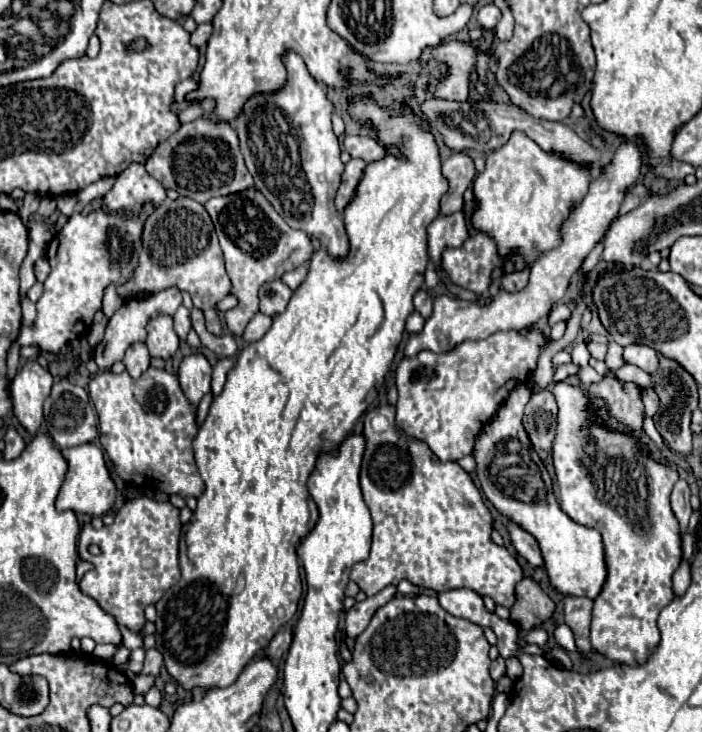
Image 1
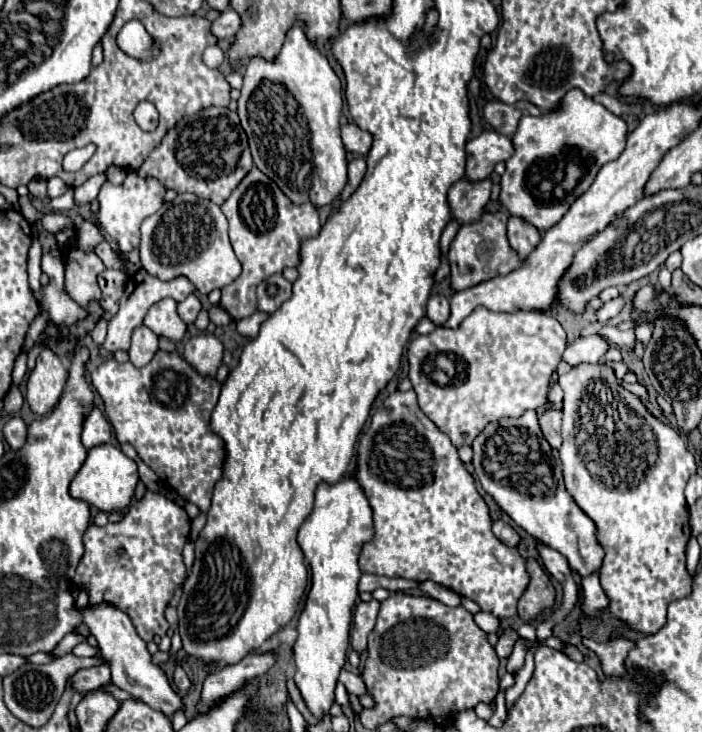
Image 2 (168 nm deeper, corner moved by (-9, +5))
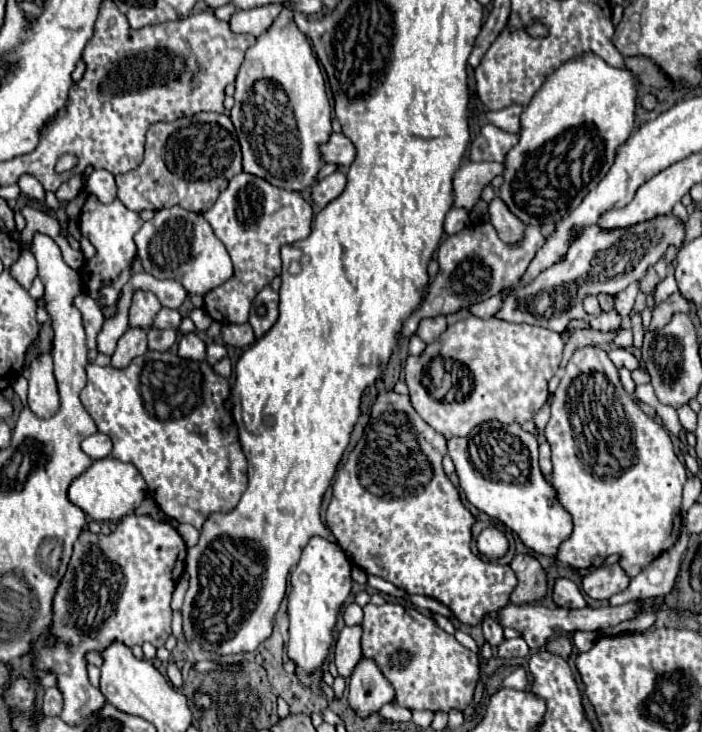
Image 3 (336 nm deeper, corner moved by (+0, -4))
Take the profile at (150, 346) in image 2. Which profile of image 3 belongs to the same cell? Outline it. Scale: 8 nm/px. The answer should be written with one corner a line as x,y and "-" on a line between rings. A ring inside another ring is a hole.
136,327
136,329
128,329
124,333
124,337
120,337
118,347
112,355
112,367
116,369
124,369
134,357
144,355
148,351
146,347
146,331

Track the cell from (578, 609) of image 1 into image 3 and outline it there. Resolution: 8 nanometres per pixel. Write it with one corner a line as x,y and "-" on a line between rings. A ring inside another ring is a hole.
616,563
616,565
606,565
602,569
590,571
584,581
582,587
586,591
586,595
590,595
592,599
598,601
606,601
610,599
614,593
620,593
628,587
630,577
626,575
626,571

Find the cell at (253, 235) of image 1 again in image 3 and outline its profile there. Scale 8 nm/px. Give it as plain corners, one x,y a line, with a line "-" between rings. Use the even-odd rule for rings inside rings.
242,171
230,179
228,187
220,191
216,203
204,211
202,217
210,223
214,235
226,245
234,263
234,275
204,295
204,309
222,325
246,323
252,299
262,287
280,275
280,247
310,235
310,203
306,203
298,191
274,187
264,179

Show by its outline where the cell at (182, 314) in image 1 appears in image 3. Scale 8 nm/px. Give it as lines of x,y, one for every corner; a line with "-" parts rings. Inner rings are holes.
162,307
156,317
154,317
154,323
152,327
154,329
178,329
180,327
180,313
176,309
168,309
168,307

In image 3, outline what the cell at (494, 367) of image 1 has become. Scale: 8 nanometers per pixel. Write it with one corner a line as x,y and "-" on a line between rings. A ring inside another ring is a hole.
468,315
466,319
450,325
436,343
424,349
420,357
406,359
404,371
412,405
418,415
446,439
464,437
470,429
490,419
500,423
530,421
546,403
548,381
560,365
562,349
562,337
550,329
-
438,355
458,365
458,383
454,383
444,399
434,399
422,385
424,367

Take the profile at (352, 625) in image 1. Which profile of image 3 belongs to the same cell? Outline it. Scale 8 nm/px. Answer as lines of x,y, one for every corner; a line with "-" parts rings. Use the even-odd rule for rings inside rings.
360,625
344,627
336,639
334,649
334,663
338,669
338,675
348,679
352,669
356,667
356,661
362,659
362,647
360,647

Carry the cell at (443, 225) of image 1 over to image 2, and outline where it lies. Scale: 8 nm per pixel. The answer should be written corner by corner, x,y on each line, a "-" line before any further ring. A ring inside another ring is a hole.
463,178
457,184
453,184
453,188
447,192
447,202
453,220
457,220
461,226
479,222
483,208
489,202
489,192
491,192
491,180
473,184

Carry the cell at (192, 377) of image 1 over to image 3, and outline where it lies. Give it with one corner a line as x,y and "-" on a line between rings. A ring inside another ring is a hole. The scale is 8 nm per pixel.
186,333
178,343
178,355
192,361
202,361
206,357
206,345
196,333

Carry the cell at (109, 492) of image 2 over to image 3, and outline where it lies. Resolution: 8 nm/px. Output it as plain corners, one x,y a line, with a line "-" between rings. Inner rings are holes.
104,457
94,461
88,471
84,471
78,479
72,481
68,497
90,519
98,523
116,523
124,515
130,515
136,507
140,507
142,499
146,497
146,481
132,463
122,463
114,457

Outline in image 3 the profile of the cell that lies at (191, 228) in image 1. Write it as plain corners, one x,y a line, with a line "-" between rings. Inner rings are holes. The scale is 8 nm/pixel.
178,205
160,209
142,225
134,241
146,273
154,275
156,279
176,279
188,293
206,295
232,277
230,255
200,213
186,211

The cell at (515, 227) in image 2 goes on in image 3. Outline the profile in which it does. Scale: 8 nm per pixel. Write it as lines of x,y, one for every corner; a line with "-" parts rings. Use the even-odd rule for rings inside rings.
494,197
488,205
488,213
490,213
490,223
498,229
500,237
504,237
504,241
508,243
516,243
520,239
520,233
524,231
522,221
508,209
508,205
500,199

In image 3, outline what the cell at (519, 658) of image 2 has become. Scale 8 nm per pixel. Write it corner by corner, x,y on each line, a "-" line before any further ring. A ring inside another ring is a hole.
522,637
505,639
497,650
497,656
505,661
517,657
524,658
529,653
530,649

